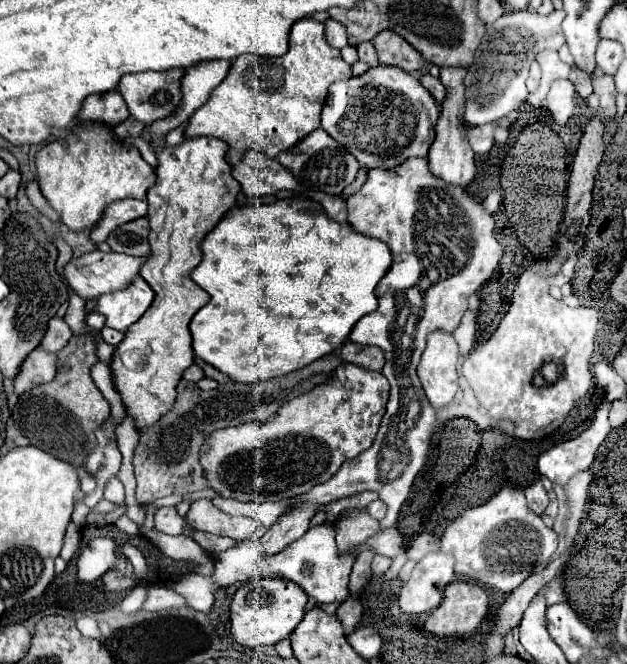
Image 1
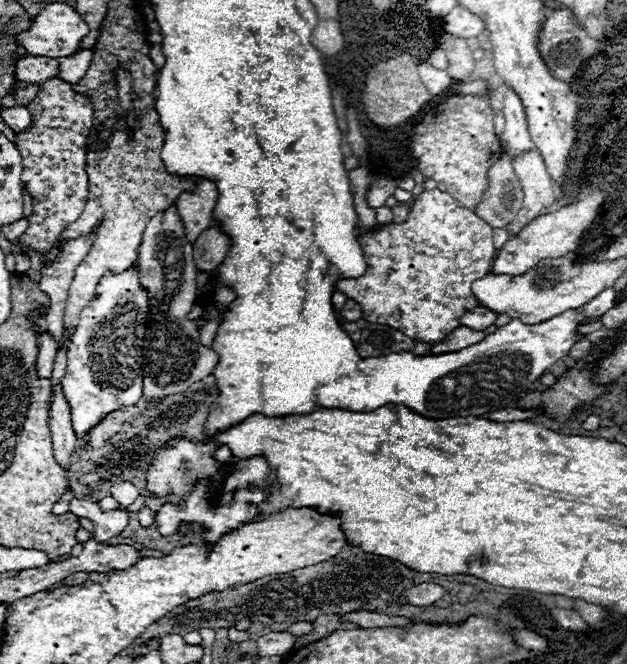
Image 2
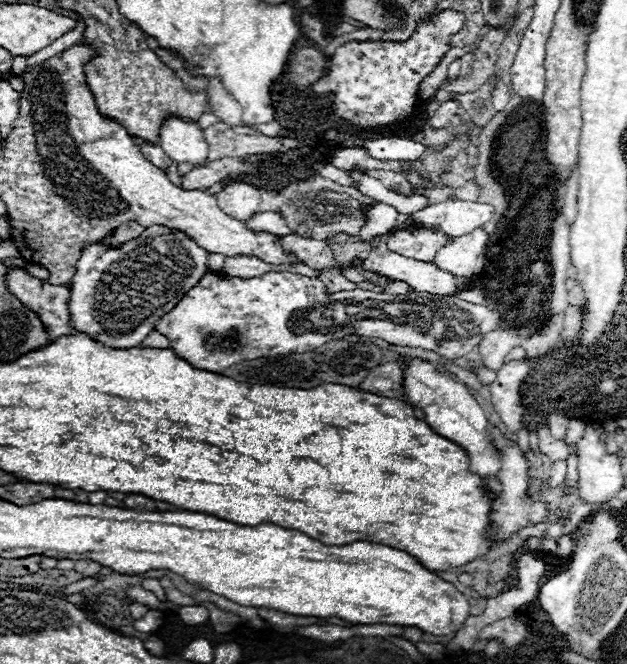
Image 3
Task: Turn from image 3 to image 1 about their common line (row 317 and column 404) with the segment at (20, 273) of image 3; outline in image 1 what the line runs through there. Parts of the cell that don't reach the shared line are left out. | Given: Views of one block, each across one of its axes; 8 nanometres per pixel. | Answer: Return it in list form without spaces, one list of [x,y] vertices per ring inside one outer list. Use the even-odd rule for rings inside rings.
[[[392,30],[380,32],[372,40],[372,44],[378,52],[380,62],[386,66],[396,66],[396,68],[402,68],[406,72],[416,72],[416,70],[426,66],[426,60],[418,54],[418,50],[414,50],[404,38],[400,38]]]

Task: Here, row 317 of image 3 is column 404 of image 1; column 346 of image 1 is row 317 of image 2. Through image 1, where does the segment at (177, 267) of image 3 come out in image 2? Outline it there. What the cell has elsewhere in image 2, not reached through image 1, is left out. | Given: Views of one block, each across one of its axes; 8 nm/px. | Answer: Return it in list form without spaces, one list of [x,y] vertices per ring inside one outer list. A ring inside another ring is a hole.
[[[130,266],[120,274],[106,272],[96,286],[96,296],[82,308],[78,326],[70,334],[68,368],[62,378],[62,392],[72,408],[78,444],[82,444],[84,434],[108,412],[136,404],[142,396],[144,332],[148,318],[150,296],[140,284],[138,266]]]

